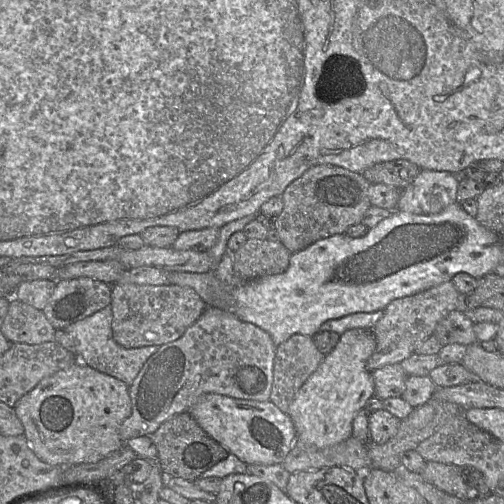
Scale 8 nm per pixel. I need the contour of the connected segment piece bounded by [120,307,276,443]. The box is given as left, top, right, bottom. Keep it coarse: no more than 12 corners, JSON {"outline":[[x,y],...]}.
{"outline":[[207,307],[131,384],[122,441],[207,394],[270,401],[276,345]]}

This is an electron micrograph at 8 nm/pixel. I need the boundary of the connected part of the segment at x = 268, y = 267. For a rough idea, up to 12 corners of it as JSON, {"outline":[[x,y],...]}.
{"outline":[[247,239],[233,252],[240,281],[283,273],[280,241]]}

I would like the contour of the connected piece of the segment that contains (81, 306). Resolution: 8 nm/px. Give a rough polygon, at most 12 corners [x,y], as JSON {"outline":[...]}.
{"outline":[[56,280],[42,311],[56,330],[108,306],[112,285]]}

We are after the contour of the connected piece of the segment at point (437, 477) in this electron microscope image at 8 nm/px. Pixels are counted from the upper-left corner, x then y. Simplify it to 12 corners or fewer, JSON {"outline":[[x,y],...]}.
{"outline":[[427,462],[420,475],[464,501],[491,494],[470,466]]}

